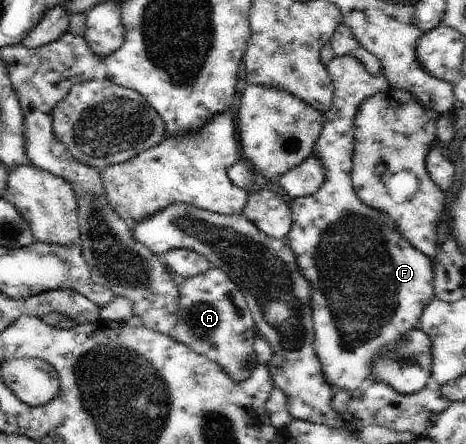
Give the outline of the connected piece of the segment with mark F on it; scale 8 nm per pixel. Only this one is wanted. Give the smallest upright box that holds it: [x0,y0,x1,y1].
[286,54,434,392]

